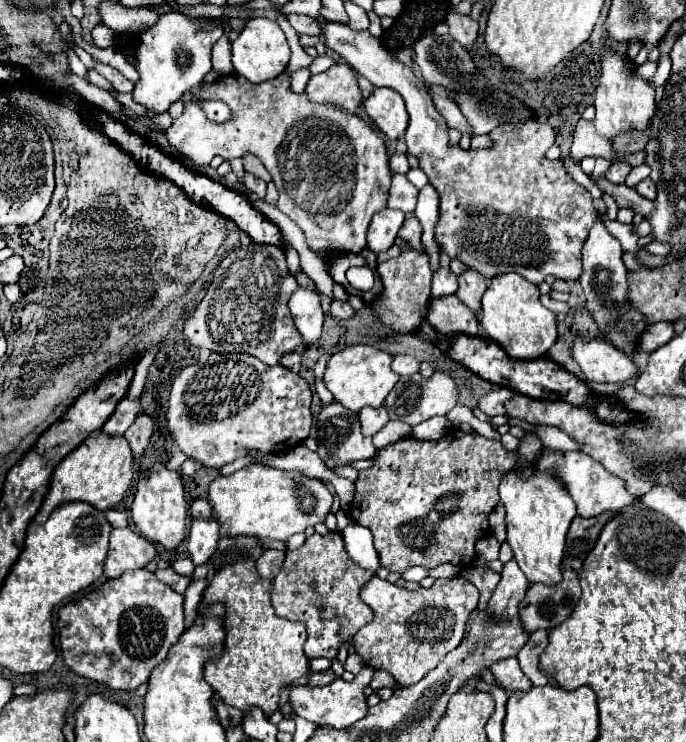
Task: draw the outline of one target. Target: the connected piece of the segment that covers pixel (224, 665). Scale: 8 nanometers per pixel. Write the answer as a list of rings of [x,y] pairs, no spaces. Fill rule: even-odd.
[[[240,558],[230,566],[216,570],[202,594],[204,604],[224,604],[224,648],[218,658],[204,664],[204,680],[222,702],[242,712],[258,706],[270,716],[278,710],[280,688],[308,674],[308,658],[302,650],[306,630],[300,622],[286,622],[274,614],[270,604],[270,582],[260,578],[254,560]]]

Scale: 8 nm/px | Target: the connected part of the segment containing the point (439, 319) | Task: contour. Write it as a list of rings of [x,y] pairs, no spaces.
[[[456,294],[444,298],[432,298],[426,320],[434,326],[436,332],[446,336],[454,332],[462,332],[470,336],[478,334],[476,314],[464,302],[458,302]]]

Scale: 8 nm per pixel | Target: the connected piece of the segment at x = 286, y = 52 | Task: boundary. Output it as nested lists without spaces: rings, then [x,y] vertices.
[[[252,18],[246,22],[240,36],[232,42],[232,64],[236,74],[244,76],[246,80],[260,84],[266,80],[272,80],[284,72],[284,68],[290,62],[290,46],[286,42],[284,32],[274,20],[268,18]]]

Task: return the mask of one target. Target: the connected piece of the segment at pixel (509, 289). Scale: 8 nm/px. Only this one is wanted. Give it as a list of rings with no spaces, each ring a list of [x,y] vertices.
[[[498,274],[492,278],[492,284],[482,296],[480,326],[488,338],[496,340],[506,350],[506,354],[518,360],[544,356],[558,336],[556,318],[548,308],[542,306],[538,286],[526,278],[518,278],[518,274]]]

